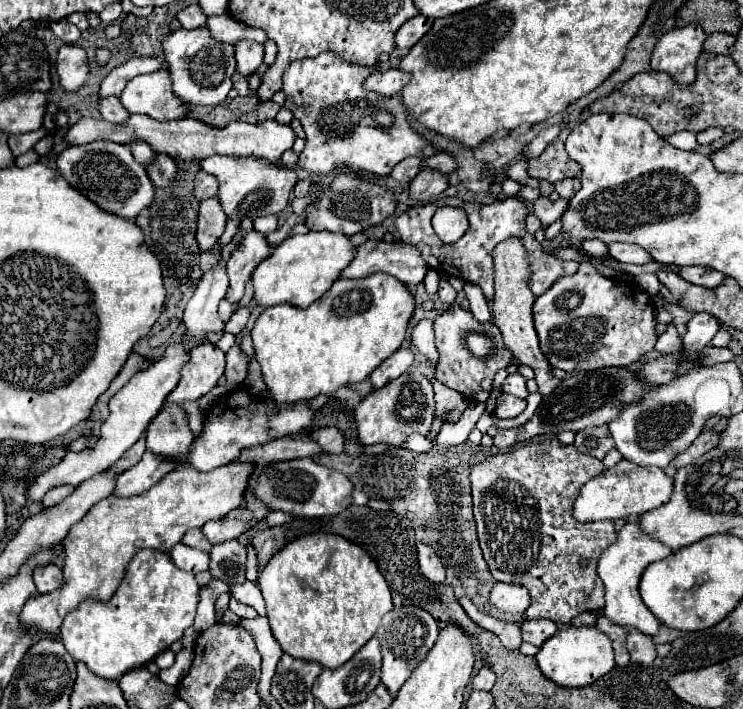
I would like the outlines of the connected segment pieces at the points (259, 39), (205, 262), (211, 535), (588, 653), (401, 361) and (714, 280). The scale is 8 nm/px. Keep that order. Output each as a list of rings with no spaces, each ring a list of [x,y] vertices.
[[[228,13],[208,17],[208,31],[214,39],[230,43],[230,45],[236,45],[236,41],[242,41],[242,39],[250,39],[256,43],[264,43],[268,39],[262,29],[246,27],[244,23],[234,21]]]
[[[216,245],[214,251],[204,251],[204,253],[200,253],[200,267],[202,267],[204,273],[206,273],[212,265],[216,265],[218,261],[220,261],[220,249],[218,249],[218,245]]]
[[[238,507],[234,511],[230,511],[228,515],[224,515],[222,519],[210,521],[202,527],[204,537],[216,545],[216,543],[224,543],[230,539],[236,539],[242,531],[248,531],[250,527],[254,527],[258,521],[254,519],[254,515],[246,509],[246,507]]]
[[[568,627],[550,637],[536,653],[540,671],[562,687],[586,687],[614,669],[612,641],[596,627]]]
[[[398,349],[396,353],[392,353],[386,361],[382,361],[382,365],[378,365],[372,373],[370,373],[370,381],[372,387],[384,387],[386,383],[390,383],[392,379],[400,377],[414,361],[414,353],[410,349]]]
[[[684,267],[680,271],[680,277],[694,285],[702,285],[702,287],[718,287],[726,279],[724,273],[710,269],[710,267]]]

